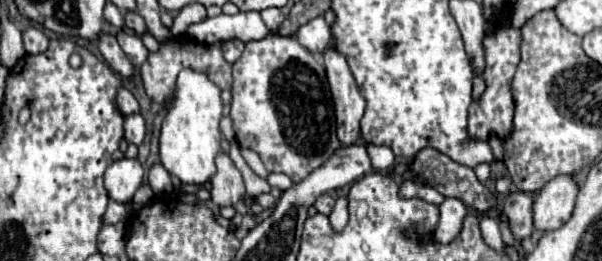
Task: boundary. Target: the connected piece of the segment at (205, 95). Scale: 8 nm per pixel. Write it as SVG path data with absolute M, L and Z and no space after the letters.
M183 70L177 78L177 92L169 104L159 138L159 158L171 176L185 184L199 186L215 174L215 156L221 150L221 112L221 90L205 74Z

